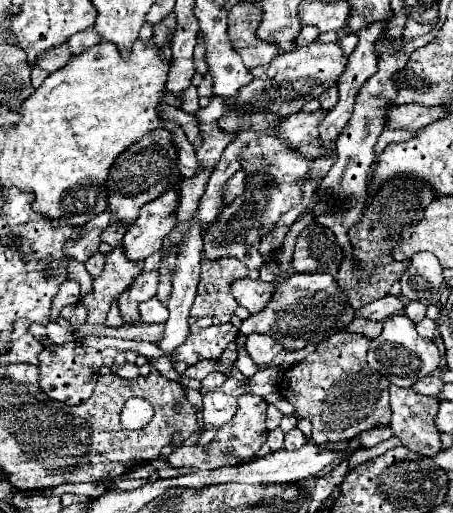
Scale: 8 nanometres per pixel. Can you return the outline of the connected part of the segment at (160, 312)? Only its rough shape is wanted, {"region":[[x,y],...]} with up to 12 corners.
{"region":[[157,297],[139,305],[141,321],[165,323],[167,307]]}

